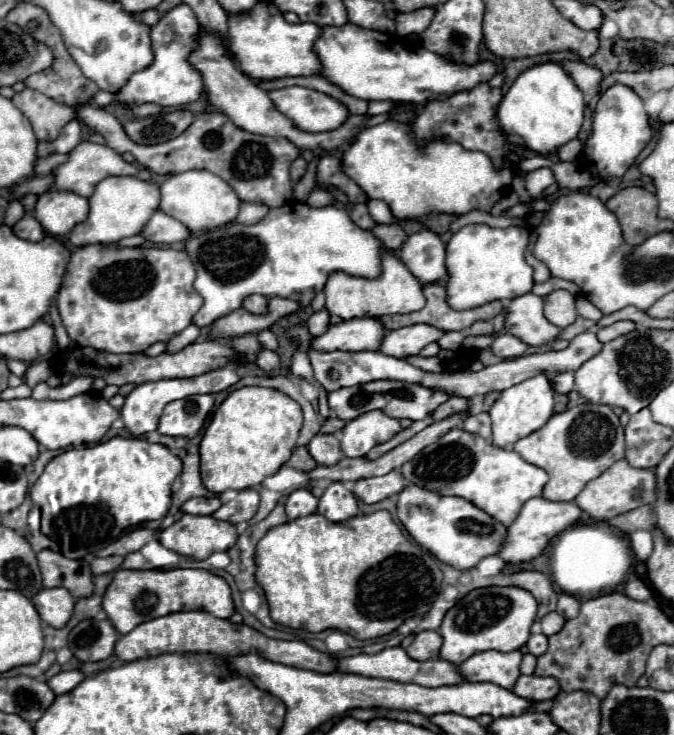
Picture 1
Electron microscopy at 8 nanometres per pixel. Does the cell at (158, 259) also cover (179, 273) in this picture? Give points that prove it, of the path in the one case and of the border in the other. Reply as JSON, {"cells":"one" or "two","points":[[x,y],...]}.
{"cells":"one","points":[[172,260]]}

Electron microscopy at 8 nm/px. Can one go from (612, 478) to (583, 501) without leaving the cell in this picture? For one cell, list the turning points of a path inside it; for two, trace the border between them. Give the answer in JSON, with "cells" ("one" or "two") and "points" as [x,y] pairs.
{"cells":"one","points":[[591,501]]}

